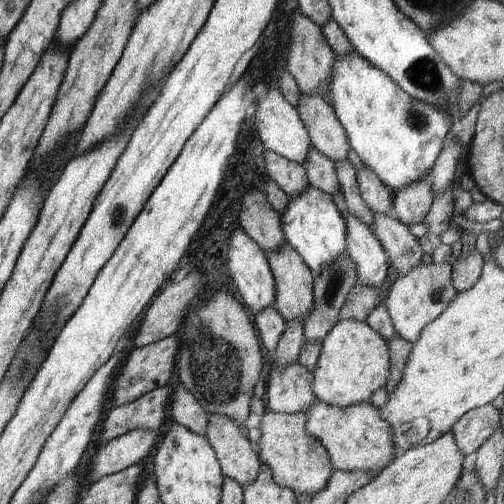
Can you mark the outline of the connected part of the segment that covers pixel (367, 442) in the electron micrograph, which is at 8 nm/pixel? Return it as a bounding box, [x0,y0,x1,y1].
[304,399,400,474]

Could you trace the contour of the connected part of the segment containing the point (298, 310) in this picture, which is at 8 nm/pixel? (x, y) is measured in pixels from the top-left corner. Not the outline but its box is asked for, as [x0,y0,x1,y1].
[265,243,314,323]

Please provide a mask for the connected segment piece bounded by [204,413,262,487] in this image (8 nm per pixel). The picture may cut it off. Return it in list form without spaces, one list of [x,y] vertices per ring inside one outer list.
[[[217,413],[208,414],[204,437],[215,451],[224,477],[232,478],[240,487],[257,478],[262,463],[234,420]]]

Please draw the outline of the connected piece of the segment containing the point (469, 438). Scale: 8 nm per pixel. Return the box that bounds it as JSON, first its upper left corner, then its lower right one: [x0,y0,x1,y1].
[450,403,501,459]

